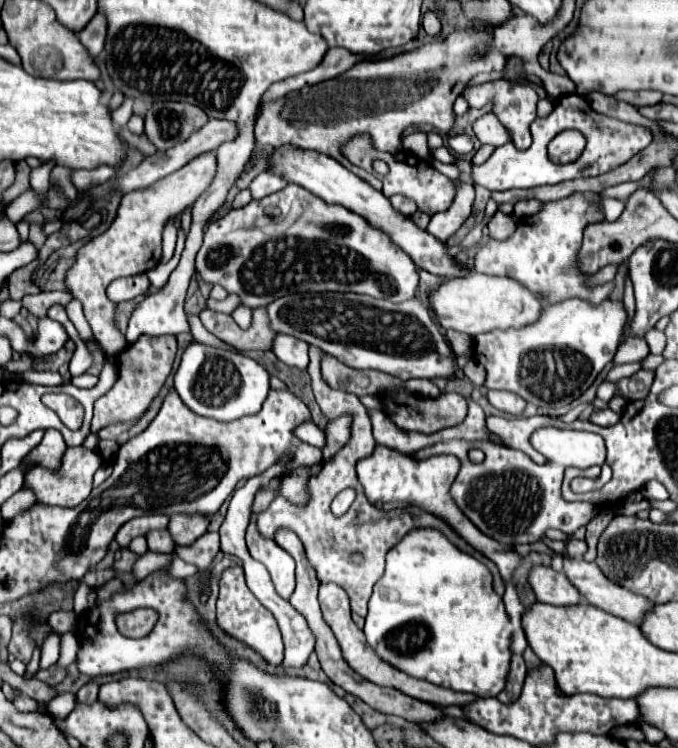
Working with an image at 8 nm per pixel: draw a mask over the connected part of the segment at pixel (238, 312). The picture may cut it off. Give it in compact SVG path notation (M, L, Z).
M239 306L239 308L233 310L231 316L233 316L233 320L235 320L241 328L249 328L249 324L251 324L251 308Z

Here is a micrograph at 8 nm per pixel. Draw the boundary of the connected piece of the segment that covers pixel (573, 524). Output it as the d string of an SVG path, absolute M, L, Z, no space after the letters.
M461 440L439 442L435 446L415 452L413 456L429 458L437 454L453 454L461 460L461 470L451 486L451 496L463 510L463 514L493 540L503 544L533 544L541 540L541 536L549 528L557 528L571 536L581 526L587 526L587 522L599 512L595 504L563 500L561 482L566 468L559 462L549 460L547 464L538 465L531 458L527 458L527 454L501 444L479 442L479 448L485 452L485 460L481 464L473 464L469 460L467 452L471 450L471 442Z

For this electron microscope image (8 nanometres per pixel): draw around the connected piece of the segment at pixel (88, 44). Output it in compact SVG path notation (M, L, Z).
M95 14L89 26L85 26L85 30L77 34L77 38L83 44L83 48L89 52L89 56L95 58L105 44L105 18L101 14Z

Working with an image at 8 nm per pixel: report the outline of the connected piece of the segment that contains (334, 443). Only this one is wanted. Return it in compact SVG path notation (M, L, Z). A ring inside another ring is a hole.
M341 416L337 420L327 422L323 434L325 434L325 446L323 446L323 458L329 460L341 446L347 444L349 440L349 426L351 426L351 416Z

